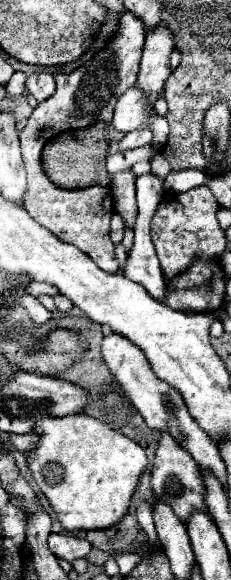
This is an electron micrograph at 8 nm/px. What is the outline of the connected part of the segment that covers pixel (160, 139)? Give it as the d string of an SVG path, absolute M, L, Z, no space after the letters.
M130 88L128 92L124 92L124 96L120 96L114 108L112 126L124 134L136 128L152 128L156 150L160 150L168 138L168 120L162 116L152 116L144 110L144 92L140 92L138 88Z

